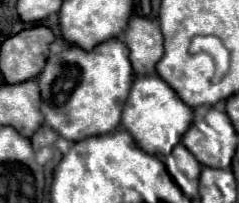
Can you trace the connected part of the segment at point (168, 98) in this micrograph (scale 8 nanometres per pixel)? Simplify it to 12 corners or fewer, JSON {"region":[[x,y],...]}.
{"region":[[159,75],[135,79],[121,119],[137,145],[169,155],[193,121]]}

